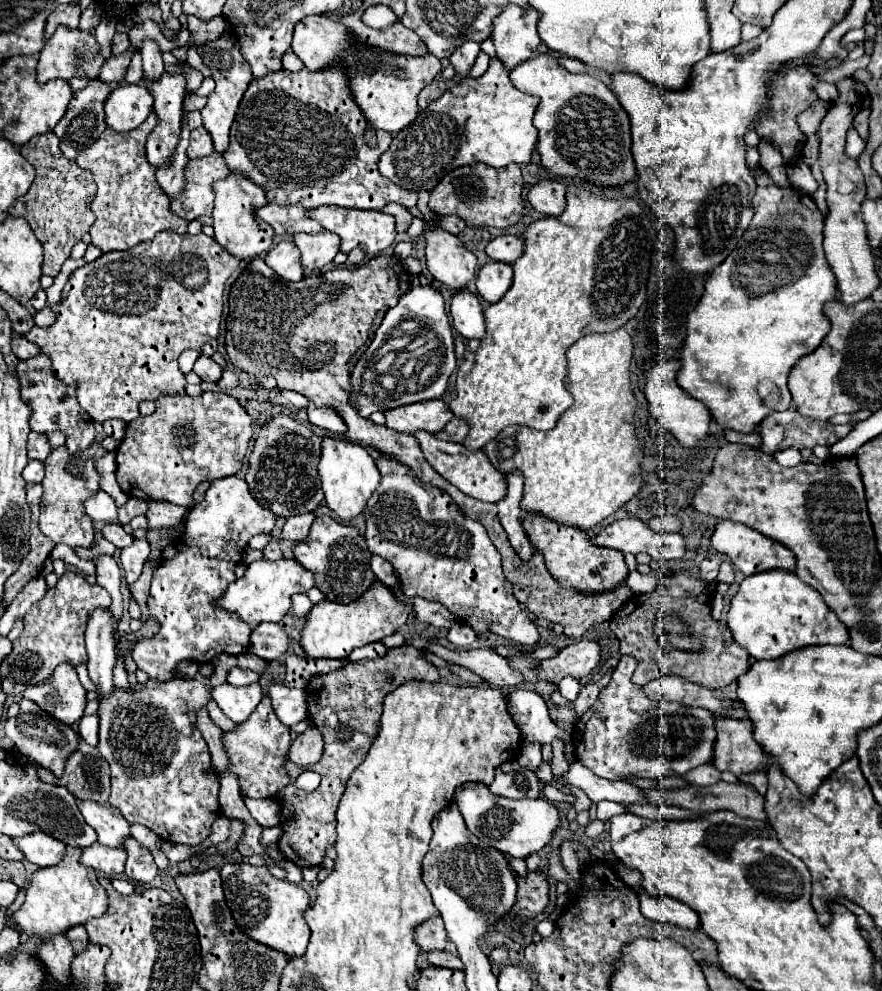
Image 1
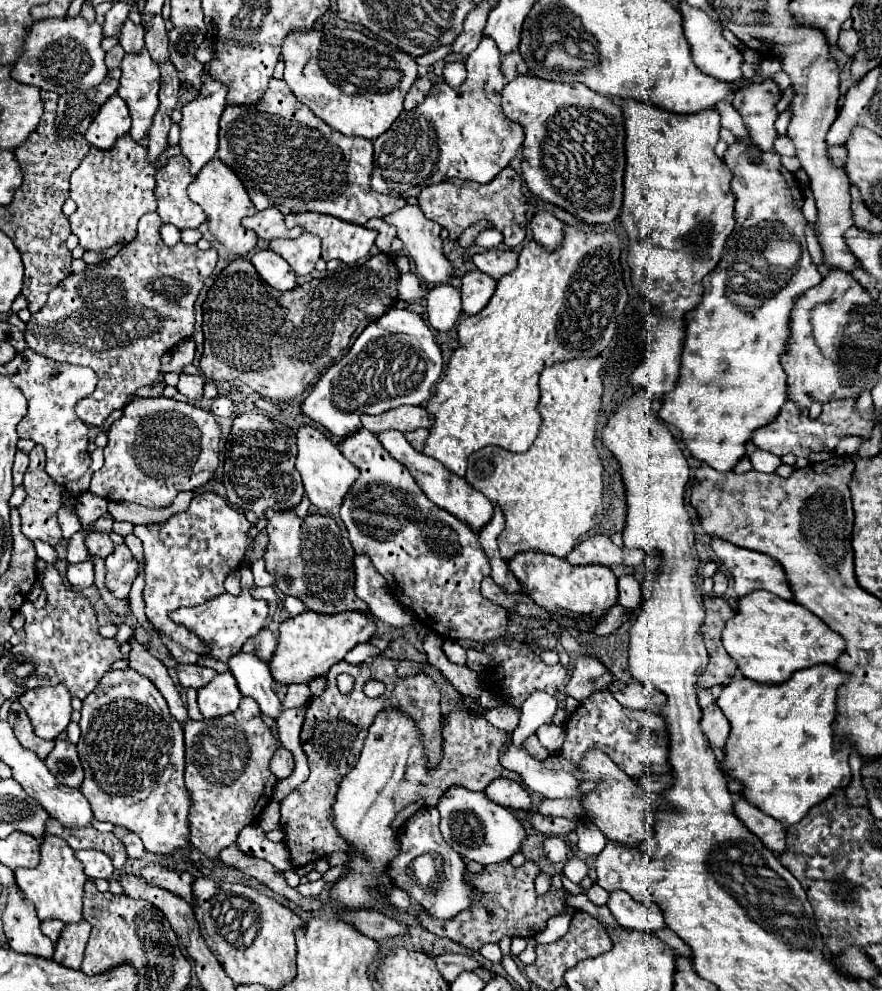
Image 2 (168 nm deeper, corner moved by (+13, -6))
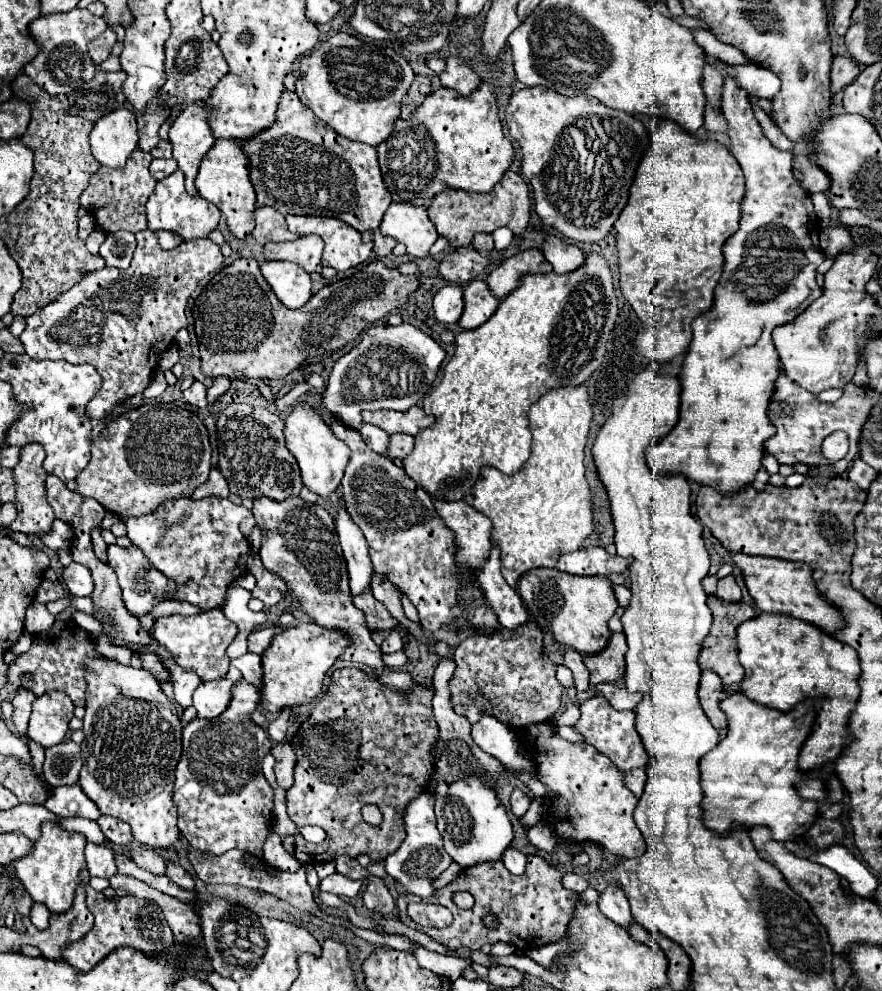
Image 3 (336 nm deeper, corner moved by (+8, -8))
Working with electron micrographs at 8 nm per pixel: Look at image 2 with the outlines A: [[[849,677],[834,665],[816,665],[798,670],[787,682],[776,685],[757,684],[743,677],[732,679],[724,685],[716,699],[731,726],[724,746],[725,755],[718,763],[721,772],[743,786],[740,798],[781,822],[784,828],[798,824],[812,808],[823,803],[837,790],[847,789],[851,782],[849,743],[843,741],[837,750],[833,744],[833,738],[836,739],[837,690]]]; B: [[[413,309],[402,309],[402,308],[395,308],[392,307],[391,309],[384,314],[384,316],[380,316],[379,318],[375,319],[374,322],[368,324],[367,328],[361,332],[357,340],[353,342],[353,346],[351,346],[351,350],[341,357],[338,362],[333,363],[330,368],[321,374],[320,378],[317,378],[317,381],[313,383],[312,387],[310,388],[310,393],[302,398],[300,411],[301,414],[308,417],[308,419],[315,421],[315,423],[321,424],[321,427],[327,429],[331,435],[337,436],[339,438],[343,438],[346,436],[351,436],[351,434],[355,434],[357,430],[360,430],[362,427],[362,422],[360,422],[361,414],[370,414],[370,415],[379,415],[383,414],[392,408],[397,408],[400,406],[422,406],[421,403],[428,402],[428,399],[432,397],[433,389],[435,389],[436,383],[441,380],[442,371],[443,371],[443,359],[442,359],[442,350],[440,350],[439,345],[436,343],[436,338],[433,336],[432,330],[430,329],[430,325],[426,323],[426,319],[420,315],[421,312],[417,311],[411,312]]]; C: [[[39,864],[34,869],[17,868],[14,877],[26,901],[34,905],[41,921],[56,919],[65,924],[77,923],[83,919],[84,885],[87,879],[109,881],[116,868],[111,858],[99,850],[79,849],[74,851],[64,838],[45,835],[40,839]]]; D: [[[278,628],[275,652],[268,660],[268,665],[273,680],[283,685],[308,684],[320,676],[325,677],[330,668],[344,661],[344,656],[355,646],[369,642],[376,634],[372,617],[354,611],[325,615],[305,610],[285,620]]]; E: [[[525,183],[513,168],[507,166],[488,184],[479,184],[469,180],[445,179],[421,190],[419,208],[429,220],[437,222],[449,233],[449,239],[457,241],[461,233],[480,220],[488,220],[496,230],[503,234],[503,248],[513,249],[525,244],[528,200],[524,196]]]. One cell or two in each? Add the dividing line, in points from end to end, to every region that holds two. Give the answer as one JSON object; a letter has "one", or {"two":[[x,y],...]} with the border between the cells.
{"A":"one","B":"one","C":{"two":[[75,851],[74,856],[81,863],[84,873],[88,878]]},"D":"one","E":"one"}

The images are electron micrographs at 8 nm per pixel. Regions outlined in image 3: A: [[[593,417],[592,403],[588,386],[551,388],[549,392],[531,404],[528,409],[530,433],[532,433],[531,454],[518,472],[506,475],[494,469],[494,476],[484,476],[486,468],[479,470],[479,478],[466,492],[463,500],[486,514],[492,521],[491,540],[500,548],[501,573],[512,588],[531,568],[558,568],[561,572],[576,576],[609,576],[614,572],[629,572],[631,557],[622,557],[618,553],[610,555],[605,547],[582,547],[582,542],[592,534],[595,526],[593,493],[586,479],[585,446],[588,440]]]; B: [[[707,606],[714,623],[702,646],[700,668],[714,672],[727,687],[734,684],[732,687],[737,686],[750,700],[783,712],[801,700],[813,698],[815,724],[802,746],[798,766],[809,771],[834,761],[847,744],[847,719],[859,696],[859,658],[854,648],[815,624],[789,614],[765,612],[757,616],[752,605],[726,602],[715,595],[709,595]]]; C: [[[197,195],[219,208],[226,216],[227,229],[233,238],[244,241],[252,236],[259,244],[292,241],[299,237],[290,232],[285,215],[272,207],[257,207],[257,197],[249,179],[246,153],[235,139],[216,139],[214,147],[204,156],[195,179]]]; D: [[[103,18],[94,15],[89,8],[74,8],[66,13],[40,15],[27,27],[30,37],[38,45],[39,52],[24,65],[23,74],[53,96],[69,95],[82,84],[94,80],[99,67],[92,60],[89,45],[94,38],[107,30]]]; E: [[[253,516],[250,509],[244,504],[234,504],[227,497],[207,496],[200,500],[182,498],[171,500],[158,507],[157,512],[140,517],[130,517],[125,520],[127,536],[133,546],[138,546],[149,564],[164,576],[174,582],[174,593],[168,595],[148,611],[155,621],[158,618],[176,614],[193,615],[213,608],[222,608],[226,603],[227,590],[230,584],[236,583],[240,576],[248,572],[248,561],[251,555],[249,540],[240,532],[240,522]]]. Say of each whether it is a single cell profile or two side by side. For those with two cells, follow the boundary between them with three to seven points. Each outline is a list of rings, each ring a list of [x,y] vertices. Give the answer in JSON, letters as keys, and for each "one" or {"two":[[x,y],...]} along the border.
{"A":{"two":[[581,547],[564,553],[557,560],[555,566]]},"B":{"two":[[756,616],[746,619],[735,630],[736,656],[744,670],[743,678],[737,686]]},"C":{"two":[[257,207],[253,211],[254,227],[251,230],[251,235]]},"D":"one","E":{"two":[[167,598],[189,602],[203,610]]}}

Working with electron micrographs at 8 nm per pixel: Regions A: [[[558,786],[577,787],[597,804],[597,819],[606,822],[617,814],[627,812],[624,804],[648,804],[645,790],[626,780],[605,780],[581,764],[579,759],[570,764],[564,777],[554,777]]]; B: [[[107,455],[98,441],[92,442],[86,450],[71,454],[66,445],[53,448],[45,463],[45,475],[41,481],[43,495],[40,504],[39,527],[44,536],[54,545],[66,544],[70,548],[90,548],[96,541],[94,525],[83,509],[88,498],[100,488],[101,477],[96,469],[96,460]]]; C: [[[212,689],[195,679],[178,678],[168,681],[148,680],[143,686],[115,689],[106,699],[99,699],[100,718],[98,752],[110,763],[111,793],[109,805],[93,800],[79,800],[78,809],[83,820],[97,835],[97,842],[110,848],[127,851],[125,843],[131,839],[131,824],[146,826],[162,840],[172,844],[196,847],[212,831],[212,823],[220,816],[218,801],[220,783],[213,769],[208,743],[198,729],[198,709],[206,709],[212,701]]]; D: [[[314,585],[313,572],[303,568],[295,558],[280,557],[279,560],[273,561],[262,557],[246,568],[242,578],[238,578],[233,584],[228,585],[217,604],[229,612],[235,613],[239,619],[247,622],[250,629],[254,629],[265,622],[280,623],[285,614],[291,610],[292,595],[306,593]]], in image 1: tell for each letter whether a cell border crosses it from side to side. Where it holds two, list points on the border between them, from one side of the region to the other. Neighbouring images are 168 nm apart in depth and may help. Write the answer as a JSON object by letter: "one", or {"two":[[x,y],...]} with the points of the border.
{"A":{"two":[[596,803],[600,800],[610,800],[623,804]]},"B":"one","C":{"two":[[109,805],[113,805],[130,824]]},"D":"one"}

